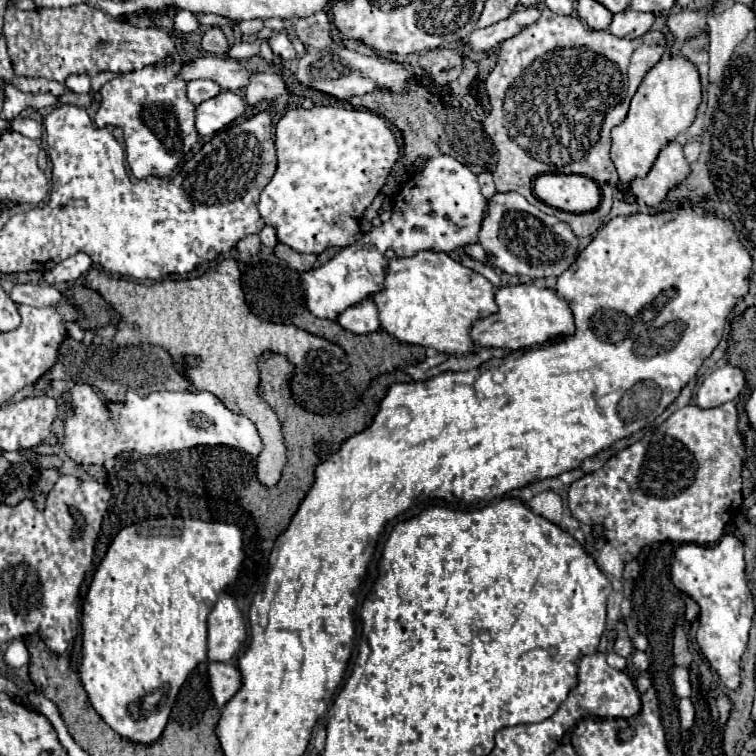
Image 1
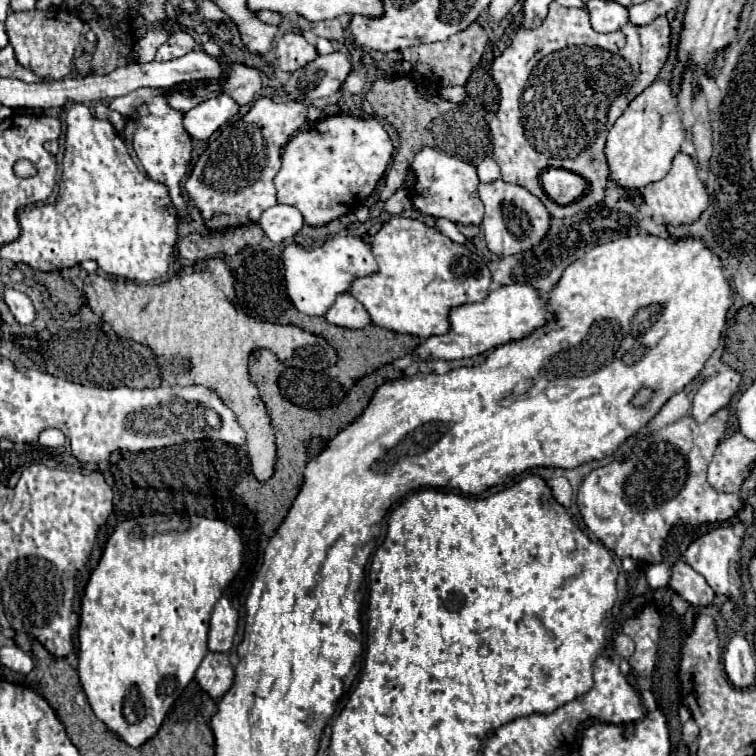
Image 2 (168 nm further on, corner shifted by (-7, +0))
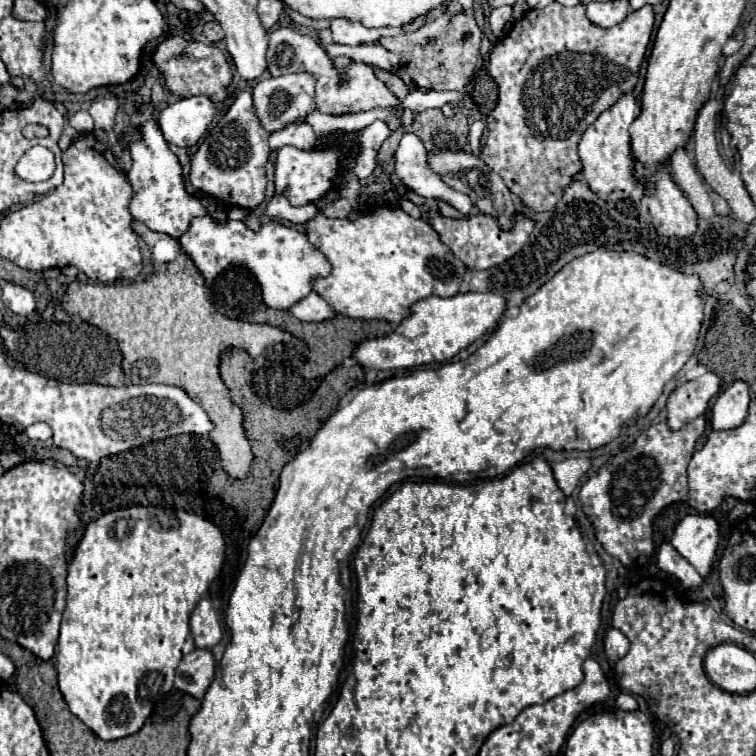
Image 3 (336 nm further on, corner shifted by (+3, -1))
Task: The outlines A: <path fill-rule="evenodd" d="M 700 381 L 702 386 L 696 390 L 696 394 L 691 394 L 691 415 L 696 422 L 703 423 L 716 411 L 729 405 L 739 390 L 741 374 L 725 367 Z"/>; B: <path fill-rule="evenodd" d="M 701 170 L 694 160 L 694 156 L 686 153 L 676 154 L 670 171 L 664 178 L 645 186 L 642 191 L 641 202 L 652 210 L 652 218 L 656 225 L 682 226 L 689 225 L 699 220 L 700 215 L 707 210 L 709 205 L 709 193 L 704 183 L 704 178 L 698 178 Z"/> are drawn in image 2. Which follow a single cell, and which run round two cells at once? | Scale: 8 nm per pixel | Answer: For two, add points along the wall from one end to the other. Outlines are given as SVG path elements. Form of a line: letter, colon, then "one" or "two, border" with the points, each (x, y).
A: one
B: one

